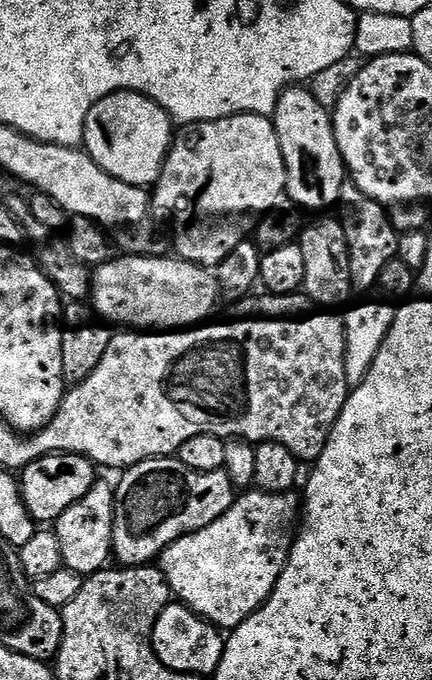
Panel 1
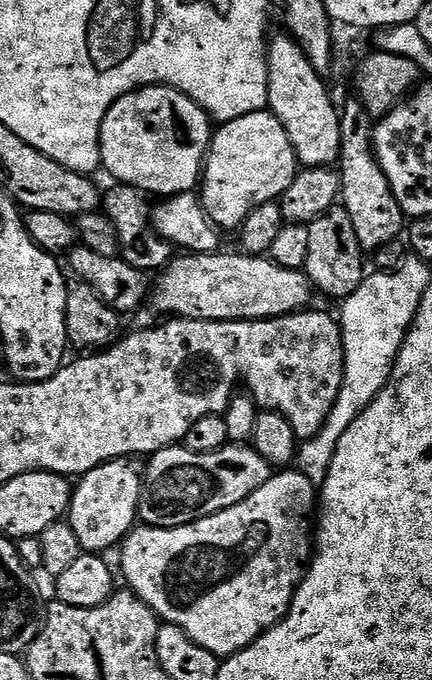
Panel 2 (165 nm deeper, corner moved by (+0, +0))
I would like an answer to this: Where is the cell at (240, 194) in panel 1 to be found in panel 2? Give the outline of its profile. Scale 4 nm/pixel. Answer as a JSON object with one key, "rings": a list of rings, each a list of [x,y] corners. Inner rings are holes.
{"rings":[[[268,110],[251,112],[213,131],[198,195],[217,228],[236,230],[252,208],[271,200],[279,201],[297,173],[296,151],[282,122]]]}

